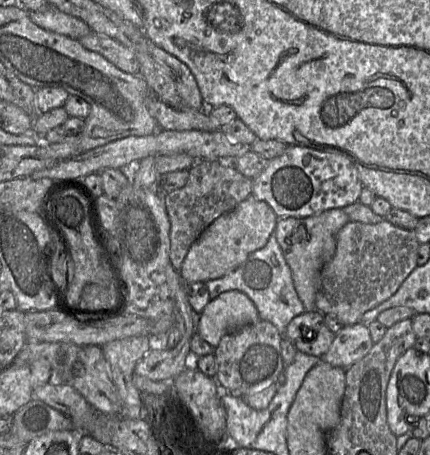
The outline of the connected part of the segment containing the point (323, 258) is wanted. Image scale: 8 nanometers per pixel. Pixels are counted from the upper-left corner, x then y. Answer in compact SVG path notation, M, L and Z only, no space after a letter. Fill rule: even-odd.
M333 208L306 218L279 218L277 222L276 239L290 266L296 292L306 311L316 310L315 297L320 271L335 254L336 236L349 221L342 208Z

